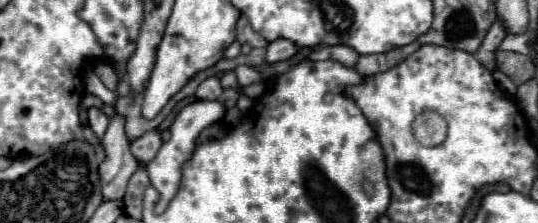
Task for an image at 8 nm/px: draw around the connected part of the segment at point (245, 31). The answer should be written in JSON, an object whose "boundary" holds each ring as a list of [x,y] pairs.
{"boundary":[[[241,16],[239,22],[237,22],[237,40],[239,40],[241,44],[251,44],[253,48],[257,48],[257,46],[267,46],[267,44],[269,44],[267,40],[263,40],[263,36],[259,36],[259,34],[251,28],[247,16]]]}

